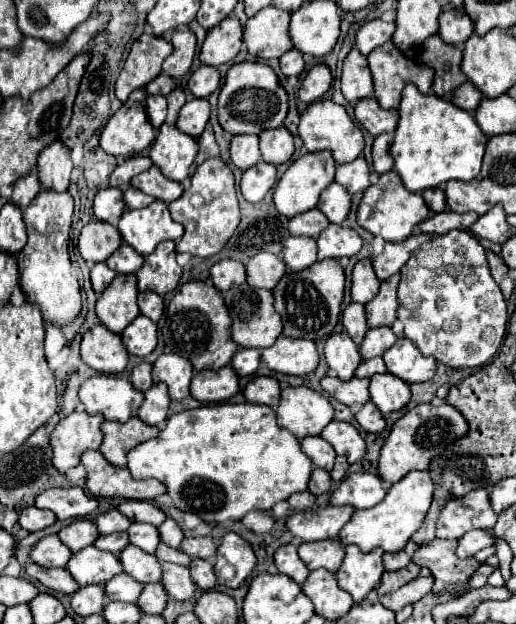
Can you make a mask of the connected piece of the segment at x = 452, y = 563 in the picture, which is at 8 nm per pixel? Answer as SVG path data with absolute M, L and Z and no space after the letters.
M438 540L420 544L416 554L412 554L412 562L418 566L430 568L434 582L432 592L444 592L458 588L468 582L468 578L474 574L474 570L480 566L474 558L460 560L456 554L456 540Z

